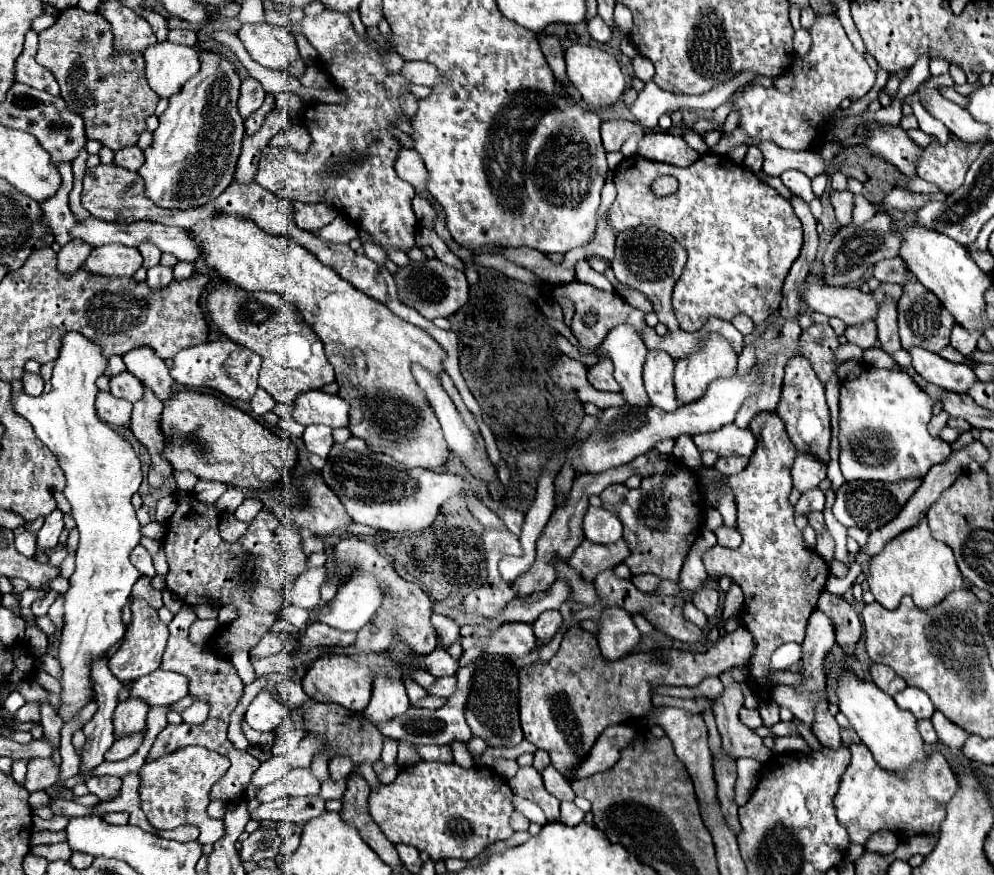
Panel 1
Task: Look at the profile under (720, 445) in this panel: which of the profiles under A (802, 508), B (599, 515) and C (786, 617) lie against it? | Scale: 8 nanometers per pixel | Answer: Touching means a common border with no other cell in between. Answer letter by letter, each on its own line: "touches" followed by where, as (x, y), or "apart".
A: apart
B: apart
C: touches (755, 440)

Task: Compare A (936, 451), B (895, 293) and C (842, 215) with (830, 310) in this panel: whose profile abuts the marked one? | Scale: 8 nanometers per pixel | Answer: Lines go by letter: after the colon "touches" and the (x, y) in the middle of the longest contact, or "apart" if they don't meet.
A: apart
B: touches (874, 299)
C: apart

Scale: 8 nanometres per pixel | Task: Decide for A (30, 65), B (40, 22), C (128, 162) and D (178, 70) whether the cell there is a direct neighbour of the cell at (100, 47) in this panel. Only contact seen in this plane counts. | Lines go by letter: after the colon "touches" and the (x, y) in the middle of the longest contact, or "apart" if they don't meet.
A: touches (45, 67)
B: touches (51, 25)
C: touches (125, 147)
D: touches (146, 78)

